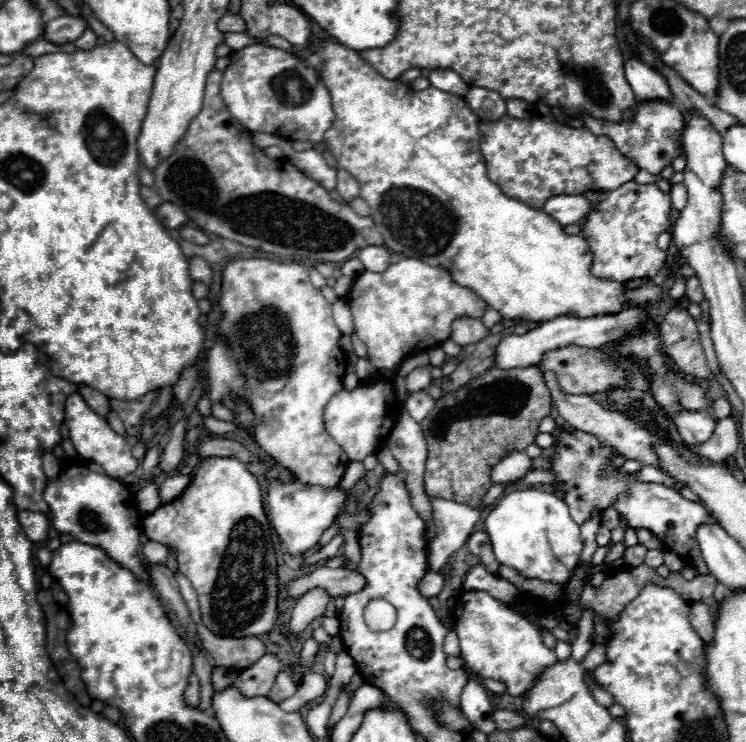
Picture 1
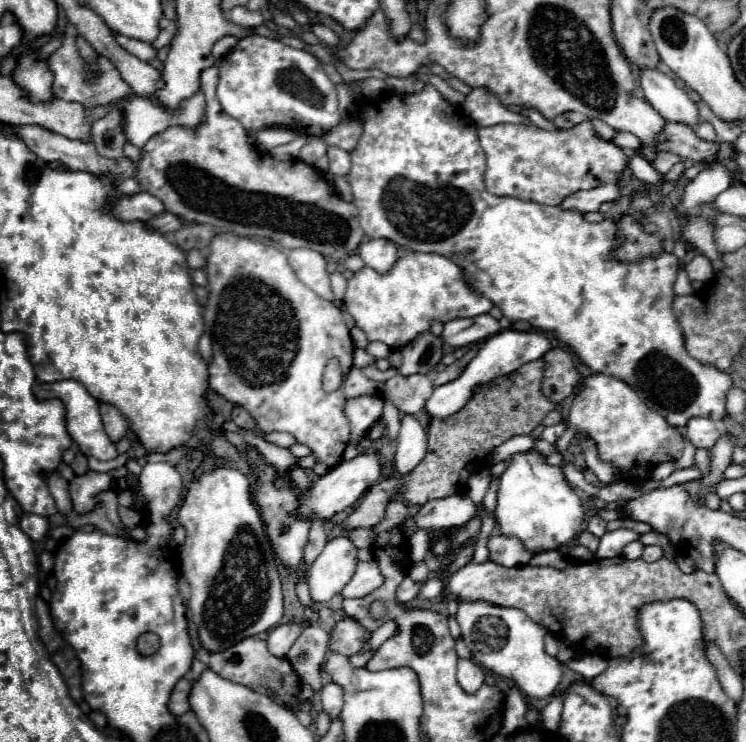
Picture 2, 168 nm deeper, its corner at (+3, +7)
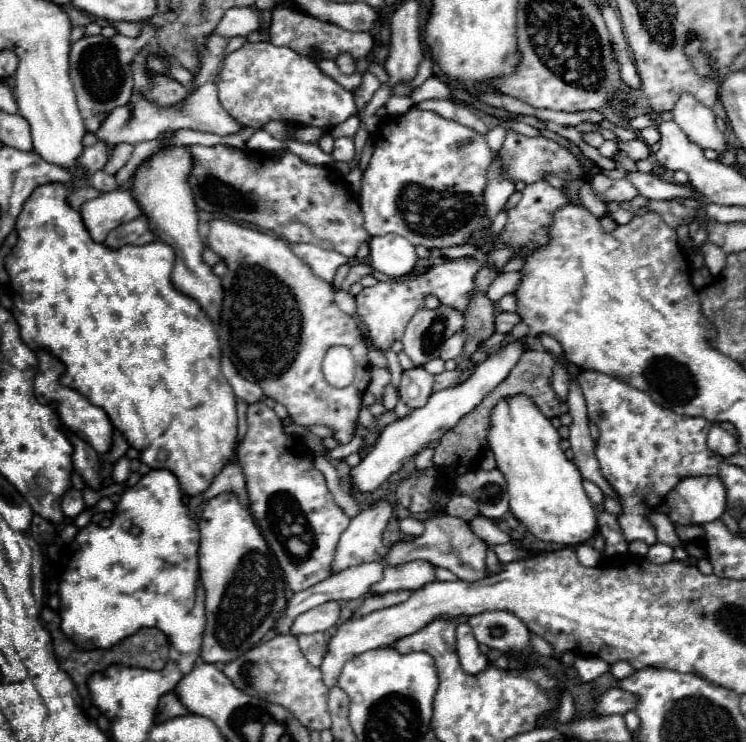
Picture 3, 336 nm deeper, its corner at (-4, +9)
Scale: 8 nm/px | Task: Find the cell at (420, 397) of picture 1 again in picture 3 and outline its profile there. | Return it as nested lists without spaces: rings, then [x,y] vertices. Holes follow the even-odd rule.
[[[415,367],[403,371],[403,379],[399,385],[399,397],[411,409],[423,407],[433,393],[433,375],[427,373],[423,367]]]

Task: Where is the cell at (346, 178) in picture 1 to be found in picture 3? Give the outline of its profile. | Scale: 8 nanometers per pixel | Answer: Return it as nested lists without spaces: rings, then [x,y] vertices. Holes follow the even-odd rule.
[[[341,137],[341,139],[335,139],[335,147],[333,147],[333,159],[335,161],[345,161],[345,163],[351,163],[353,157],[355,157],[355,145],[353,145],[353,139],[349,137]]]

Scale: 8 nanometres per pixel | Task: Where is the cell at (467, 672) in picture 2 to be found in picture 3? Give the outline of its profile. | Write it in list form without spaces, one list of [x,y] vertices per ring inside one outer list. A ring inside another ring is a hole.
[[[467,623],[457,625],[457,655],[459,655],[461,667],[471,675],[481,673],[489,665],[487,657],[479,651],[479,643]]]

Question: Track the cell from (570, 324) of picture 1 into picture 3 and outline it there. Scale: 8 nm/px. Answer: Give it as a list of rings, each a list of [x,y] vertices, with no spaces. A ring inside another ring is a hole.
[[[513,341],[509,345],[505,345],[499,353],[491,355],[489,359],[485,359],[483,363],[479,363],[473,371],[473,375],[451,389],[443,389],[437,391],[429,397],[429,401],[415,409],[411,415],[393,421],[391,425],[387,425],[381,431],[381,437],[377,441],[377,445],[371,449],[371,453],[367,453],[363,457],[363,461],[351,469],[351,483],[353,487],[357,487],[359,491],[375,491],[379,485],[383,485],[395,471],[399,471],[411,457],[415,457],[419,451],[423,451],[431,441],[441,439],[449,429],[453,429],[457,425],[457,421],[467,415],[469,411],[473,411],[487,393],[491,393],[513,369],[513,365],[519,361],[521,353],[525,351],[525,347],[519,341]]]

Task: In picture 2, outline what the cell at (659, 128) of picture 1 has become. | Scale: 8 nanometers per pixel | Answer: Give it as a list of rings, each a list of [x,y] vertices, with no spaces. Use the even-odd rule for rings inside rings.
[[[666,121],[666,125],[662,127],[658,141],[654,145],[640,145],[640,155],[648,161],[654,161],[656,155],[660,151],[670,151],[676,153],[684,159],[692,159],[692,161],[708,161],[714,159],[718,153],[718,145],[716,143],[706,143],[700,141],[692,127],[684,125],[684,123],[674,123],[674,121]]]

